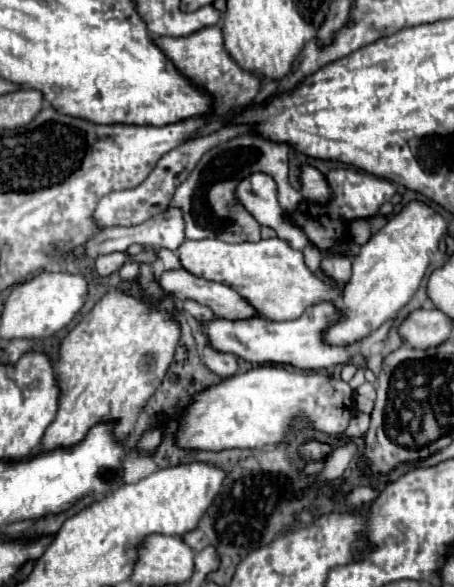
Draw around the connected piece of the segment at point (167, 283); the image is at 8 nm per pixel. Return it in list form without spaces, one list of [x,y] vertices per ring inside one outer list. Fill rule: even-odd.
[[[184,269],[162,271],[156,275],[156,279],[164,291],[170,291],[174,297],[182,301],[194,299],[198,303],[206,303],[220,319],[244,321],[258,317],[258,311],[228,285],[194,277]]]

